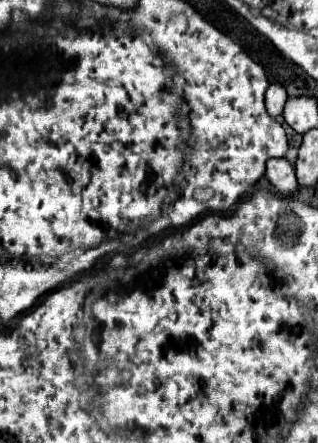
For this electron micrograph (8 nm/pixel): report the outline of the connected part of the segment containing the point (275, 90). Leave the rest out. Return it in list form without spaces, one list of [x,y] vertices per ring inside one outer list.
[[[272,83],[268,89],[266,89],[266,109],[272,117],[278,117],[282,115],[282,109],[284,109],[284,103],[286,103],[288,95],[286,95],[286,89],[280,85],[280,83]]]

